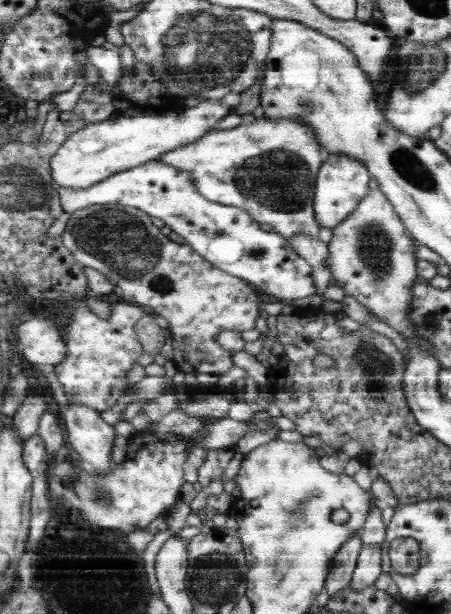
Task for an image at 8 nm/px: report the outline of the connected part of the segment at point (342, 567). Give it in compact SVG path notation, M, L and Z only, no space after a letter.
M359 530L359 533L352 536L335 557L334 569L331 570L326 583L327 594L330 597L345 589L352 581L358 556L363 547L361 534L363 534L363 530Z

